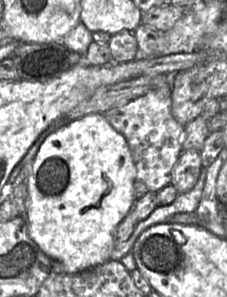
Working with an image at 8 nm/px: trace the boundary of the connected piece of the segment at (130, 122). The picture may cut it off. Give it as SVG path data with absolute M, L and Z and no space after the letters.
M160 85L124 105L109 109L104 115L114 129L125 137L130 147L136 166L135 180L144 182L153 192L171 184L174 167L183 150L185 127L172 115L170 85Z

